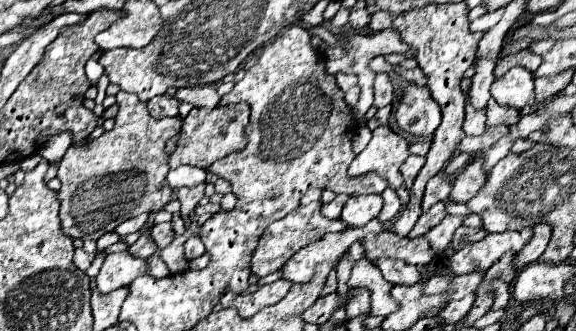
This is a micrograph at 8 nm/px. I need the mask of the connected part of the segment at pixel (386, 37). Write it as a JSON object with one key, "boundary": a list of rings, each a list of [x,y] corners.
{"boundary":[[[387,29],[381,33],[339,33],[337,35],[339,41],[343,41],[343,49],[345,49],[345,57],[335,59],[335,61],[327,61],[327,71],[337,75],[337,73],[353,73],[359,77],[359,87],[361,87],[361,101],[353,107],[353,117],[357,119],[357,123],[363,121],[363,115],[367,113],[367,109],[373,105],[373,81],[375,75],[369,69],[369,61],[377,55],[387,55],[387,53],[405,53],[409,51],[409,47],[399,39],[399,33],[395,29]]]}

